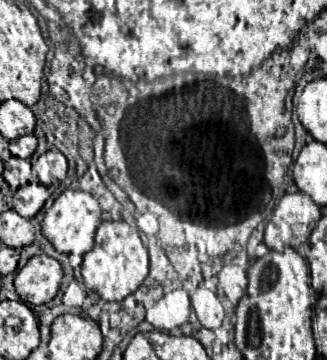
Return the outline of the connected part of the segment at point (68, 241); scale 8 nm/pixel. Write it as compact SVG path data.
M66 188L54 200L54 204L46 210L42 222L42 232L44 232L44 236L52 242L52 246L58 252L64 252L64 254L86 254L94 246L94 234L96 234L96 228L100 224L100 214L102 214L100 204L90 192Z

